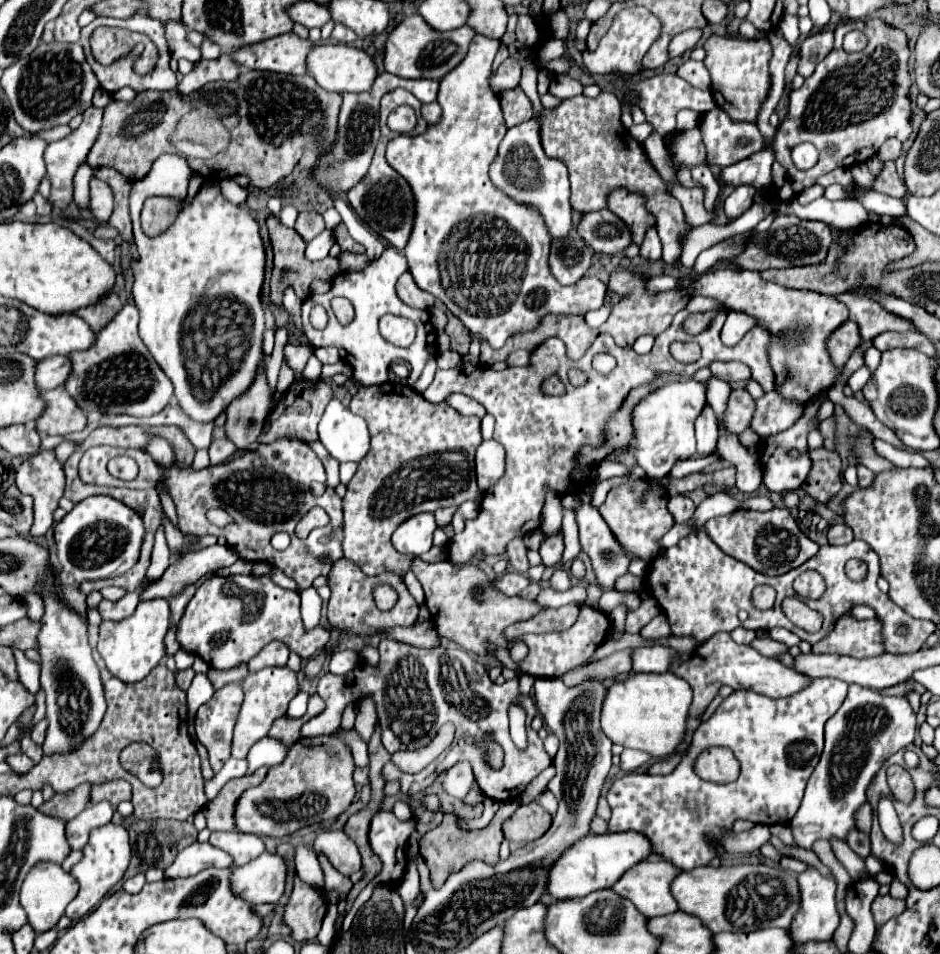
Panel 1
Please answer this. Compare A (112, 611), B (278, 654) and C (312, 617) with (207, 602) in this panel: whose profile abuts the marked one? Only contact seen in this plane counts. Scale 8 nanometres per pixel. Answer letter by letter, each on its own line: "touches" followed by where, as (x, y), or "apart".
A: apart
B: touches (267, 644)
C: touches (301, 616)

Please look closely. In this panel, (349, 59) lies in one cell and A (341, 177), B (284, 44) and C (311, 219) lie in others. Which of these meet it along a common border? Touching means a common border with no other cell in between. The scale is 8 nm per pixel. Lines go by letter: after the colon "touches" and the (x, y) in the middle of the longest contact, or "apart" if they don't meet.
A: touches (363, 91)
B: touches (306, 57)
C: apart

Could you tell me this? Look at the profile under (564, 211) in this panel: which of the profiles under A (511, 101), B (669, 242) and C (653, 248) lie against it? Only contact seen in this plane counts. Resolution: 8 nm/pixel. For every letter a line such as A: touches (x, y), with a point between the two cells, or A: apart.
A: touches (532, 107)
B: touches (540, 137)
C: apart

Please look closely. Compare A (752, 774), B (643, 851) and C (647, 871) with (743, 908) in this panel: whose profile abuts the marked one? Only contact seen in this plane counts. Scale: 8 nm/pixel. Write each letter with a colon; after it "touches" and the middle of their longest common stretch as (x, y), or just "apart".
A: touches (695, 867)
B: apart
C: touches (671, 891)

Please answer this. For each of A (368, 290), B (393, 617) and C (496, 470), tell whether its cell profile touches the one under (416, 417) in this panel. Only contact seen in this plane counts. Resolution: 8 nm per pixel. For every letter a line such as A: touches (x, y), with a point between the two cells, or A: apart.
A: touches (376, 384)
B: touches (370, 575)
C: touches (474, 466)

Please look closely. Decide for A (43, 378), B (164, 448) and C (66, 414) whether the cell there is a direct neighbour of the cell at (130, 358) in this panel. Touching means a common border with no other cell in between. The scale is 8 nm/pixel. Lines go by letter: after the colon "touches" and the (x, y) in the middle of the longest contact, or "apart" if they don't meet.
A: touches (70, 369)
B: apart
C: touches (74, 399)

